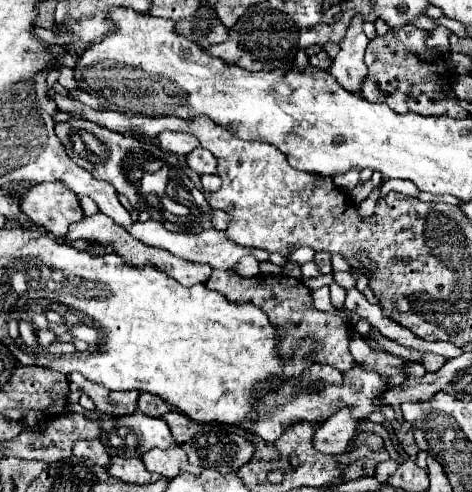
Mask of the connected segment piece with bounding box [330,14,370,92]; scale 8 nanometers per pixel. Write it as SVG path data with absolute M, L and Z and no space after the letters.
M354 14L352 22L346 30L346 36L340 42L340 52L330 66L330 74L348 92L360 92L362 80L368 72L366 64L364 64L364 52L366 52L366 46L370 40L364 34L362 24L364 24L362 16Z

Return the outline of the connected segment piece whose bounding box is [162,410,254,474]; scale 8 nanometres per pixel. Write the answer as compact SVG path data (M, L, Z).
M176 410L166 412L162 418L170 426L172 436L176 438L176 444L180 444L180 448L188 454L188 460L196 466L202 464L202 468L214 468L220 474L226 474L226 472L238 470L254 454L252 442L248 442L240 434L234 434L234 432L226 430L220 424L198 424L198 422L192 422L186 414L180 414Z

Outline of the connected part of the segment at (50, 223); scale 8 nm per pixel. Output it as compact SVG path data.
M40 182L20 190L20 210L54 236L62 238L72 222L84 218L78 196L62 182Z

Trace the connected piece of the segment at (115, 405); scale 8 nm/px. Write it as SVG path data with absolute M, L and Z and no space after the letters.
M78 372L70 374L70 382L74 382L82 392L86 392L94 400L98 410L102 410L106 414L124 416L124 414L132 414L136 410L136 400L138 400L138 394L140 394L136 390L132 390L132 392L112 392L112 390L106 390L102 386L88 382Z

